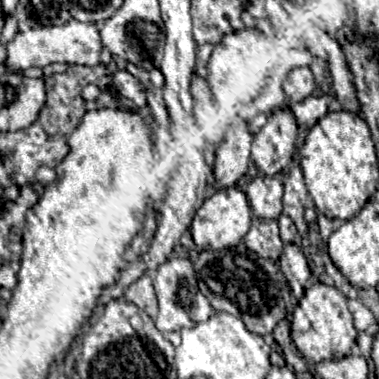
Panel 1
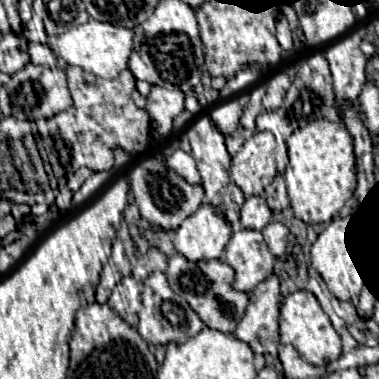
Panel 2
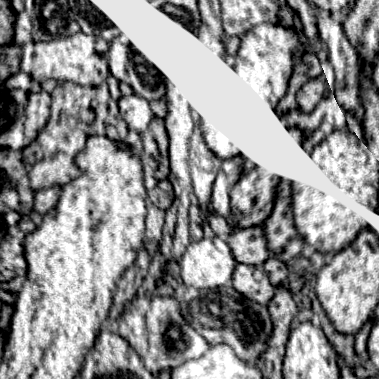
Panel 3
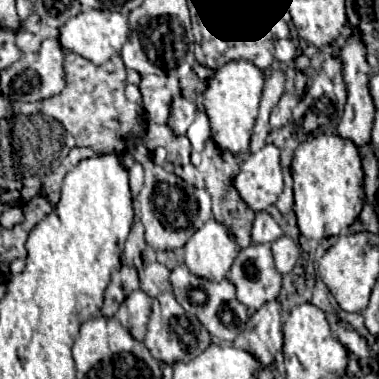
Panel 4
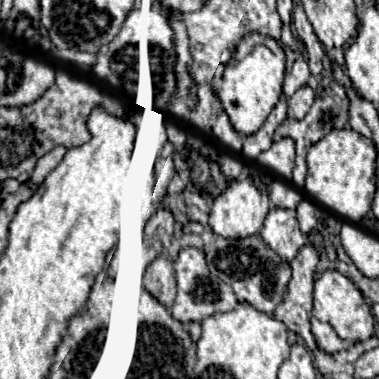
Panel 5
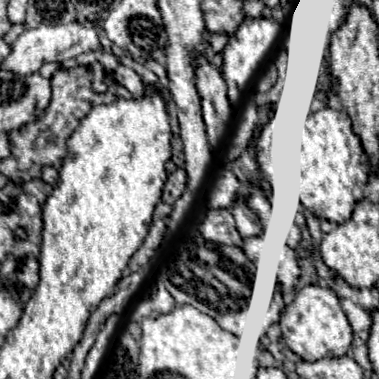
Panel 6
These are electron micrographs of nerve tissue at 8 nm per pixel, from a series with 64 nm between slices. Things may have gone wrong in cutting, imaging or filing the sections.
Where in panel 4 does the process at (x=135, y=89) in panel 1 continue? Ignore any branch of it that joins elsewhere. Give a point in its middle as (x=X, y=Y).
(x=158, y=91)

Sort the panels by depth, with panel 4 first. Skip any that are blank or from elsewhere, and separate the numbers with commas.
4, 2, 5, 3, 1, 6

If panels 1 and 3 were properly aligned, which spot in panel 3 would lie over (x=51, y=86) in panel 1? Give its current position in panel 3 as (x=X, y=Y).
(x=54, y=104)

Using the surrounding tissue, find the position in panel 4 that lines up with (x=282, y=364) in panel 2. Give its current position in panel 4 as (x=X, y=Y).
(x=288, y=372)

